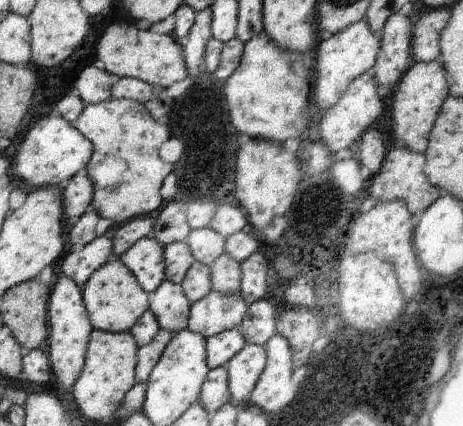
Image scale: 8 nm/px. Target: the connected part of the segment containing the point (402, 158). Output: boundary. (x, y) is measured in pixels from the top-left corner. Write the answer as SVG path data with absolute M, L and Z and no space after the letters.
M397 144L387 154L382 170L374 175L370 196L375 199L376 204L378 202L387 203L388 201L394 201L394 199L402 199L402 201L408 203L410 213L423 214L440 197L447 195L447 192L442 187L430 184L430 179L428 179L425 171L426 163L426 152L418 153L418 151L412 151L410 147Z

